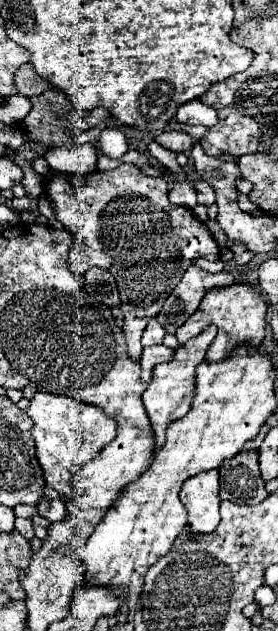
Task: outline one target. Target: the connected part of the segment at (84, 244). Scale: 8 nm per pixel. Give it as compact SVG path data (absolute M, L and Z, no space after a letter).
M121 164L107 172L95 170L87 176L57 172L47 176L45 192L53 202L57 220L73 234L71 264L99 266L115 276L125 320L127 354L131 360L139 360L143 352L141 334L149 318L161 312L185 270L197 258L219 260L221 246L201 220L183 214L181 206L169 202L167 180L149 178L133 164Z

